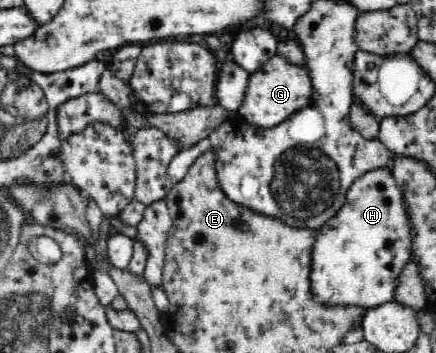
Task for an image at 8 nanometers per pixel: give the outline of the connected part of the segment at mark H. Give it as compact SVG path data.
M391 166L367 171L349 186L345 204L337 210L337 214L317 230L310 274L314 299L320 304L349 304L365 309L391 302L399 286L401 271L412 260L412 254L410 216Z

